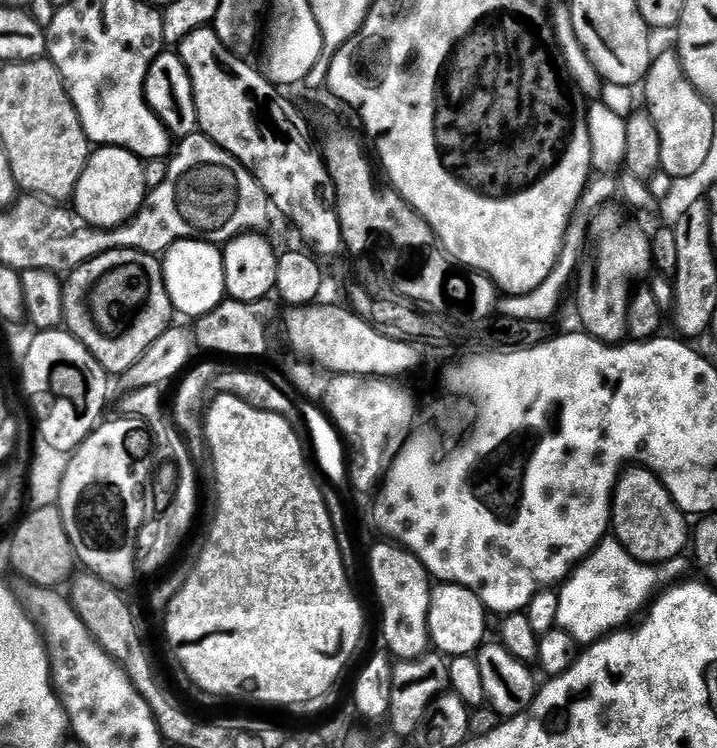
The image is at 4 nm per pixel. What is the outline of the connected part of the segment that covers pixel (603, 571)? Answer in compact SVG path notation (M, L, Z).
M602 540L595 551L582 559L559 587L556 626L582 646L617 631L627 625L641 607L642 610L647 605L646 596L656 584L655 571L655 567L634 559L618 540Z

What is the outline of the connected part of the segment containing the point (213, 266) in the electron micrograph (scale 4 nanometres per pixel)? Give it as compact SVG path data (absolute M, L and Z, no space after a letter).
M179 240L170 245L162 256L164 281L170 294L170 302L177 313L191 318L199 318L210 314L226 299L224 287L224 254L217 245L207 240Z

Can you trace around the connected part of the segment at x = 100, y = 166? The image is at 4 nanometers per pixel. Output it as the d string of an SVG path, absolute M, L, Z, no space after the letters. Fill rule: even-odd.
M107 146L97 147L88 157L86 170L82 172L82 178L76 183L74 211L95 228L116 228L117 225L124 224L125 221L135 216L148 198L150 183L148 184L148 176L144 173L144 168L146 168L145 161L141 160L139 156L135 156L130 150Z

